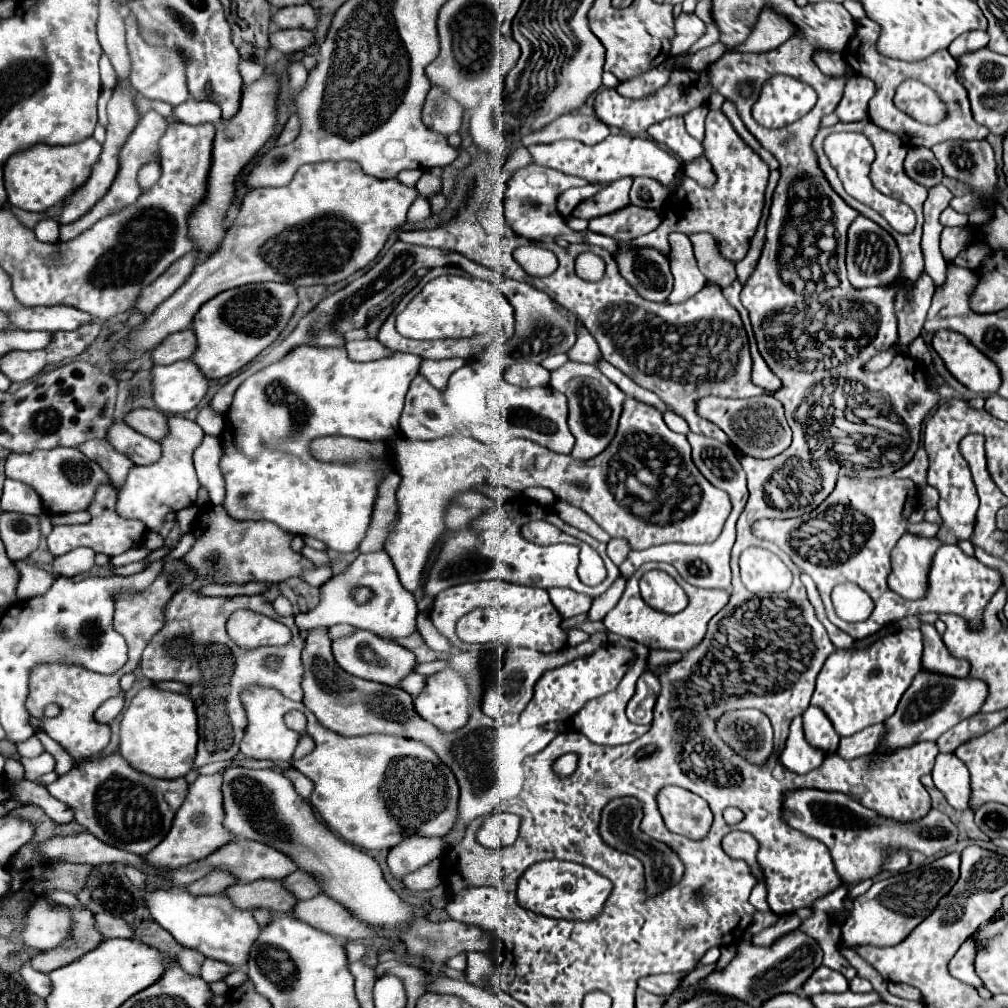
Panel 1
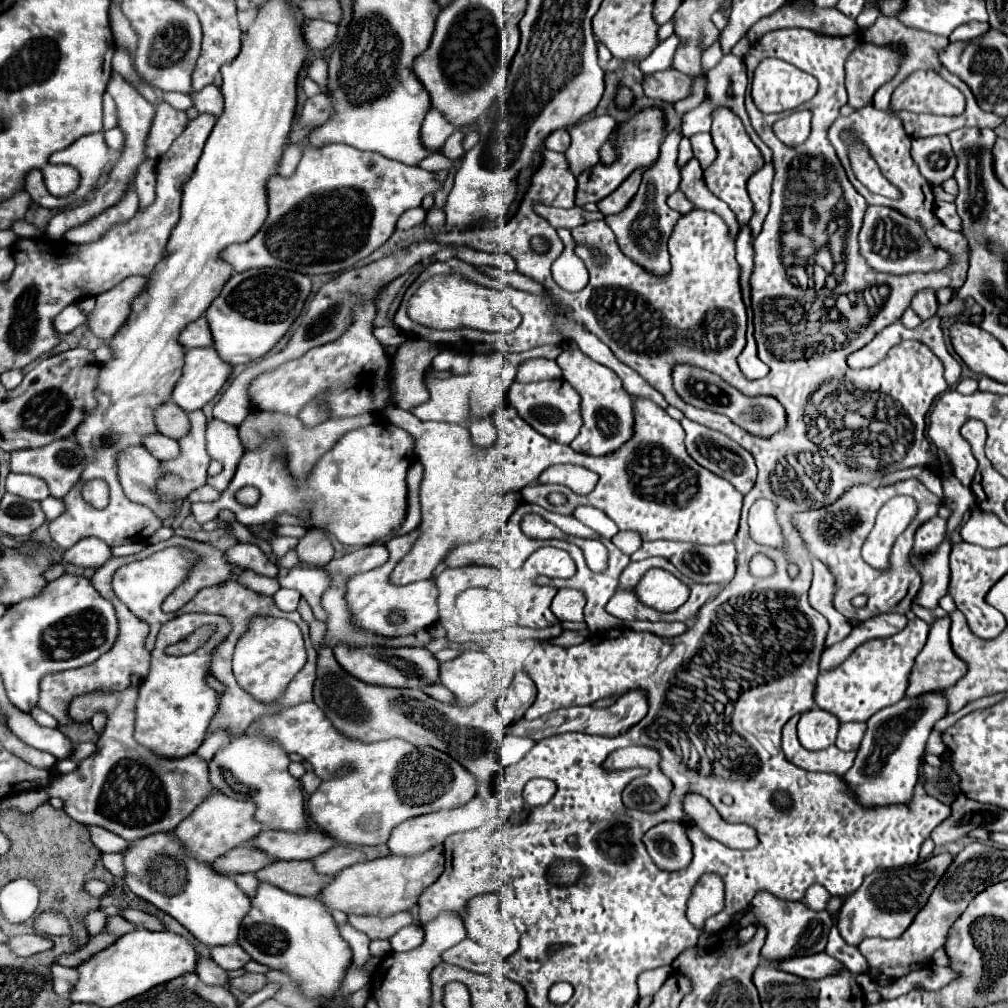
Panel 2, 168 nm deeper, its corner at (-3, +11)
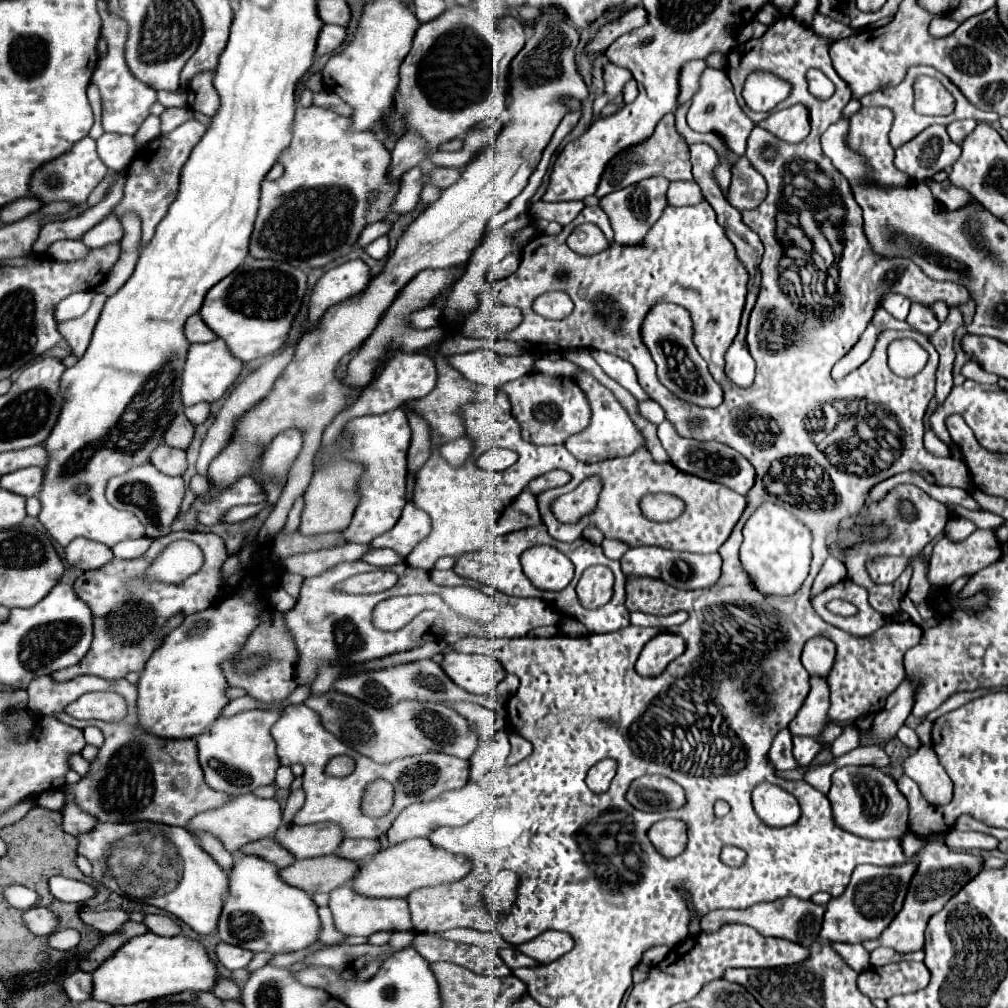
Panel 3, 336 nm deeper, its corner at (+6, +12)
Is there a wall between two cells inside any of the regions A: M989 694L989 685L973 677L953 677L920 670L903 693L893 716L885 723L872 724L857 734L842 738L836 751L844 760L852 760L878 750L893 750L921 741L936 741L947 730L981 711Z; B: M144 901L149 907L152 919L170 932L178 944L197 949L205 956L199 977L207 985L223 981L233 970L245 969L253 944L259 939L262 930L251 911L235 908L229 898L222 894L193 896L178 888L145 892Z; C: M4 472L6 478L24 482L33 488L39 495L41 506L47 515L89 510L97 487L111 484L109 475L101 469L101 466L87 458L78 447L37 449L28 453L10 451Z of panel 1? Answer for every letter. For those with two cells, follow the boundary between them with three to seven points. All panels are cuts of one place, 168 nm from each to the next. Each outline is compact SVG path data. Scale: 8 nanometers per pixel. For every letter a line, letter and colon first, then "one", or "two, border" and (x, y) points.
A: two, border (884, 723), (887, 732), (883, 737), (881, 749)
B: two, border (206, 959), (208, 957), (216, 959), (227, 963), (235, 969)
C: one

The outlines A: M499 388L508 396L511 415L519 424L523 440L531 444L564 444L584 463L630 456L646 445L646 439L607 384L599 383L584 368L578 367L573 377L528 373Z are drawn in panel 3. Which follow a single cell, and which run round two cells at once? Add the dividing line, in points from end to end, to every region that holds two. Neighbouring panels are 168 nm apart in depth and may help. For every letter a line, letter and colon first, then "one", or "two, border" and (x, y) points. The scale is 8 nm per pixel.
A: two, border (571, 378), (584, 394), (590, 416), (583, 429), (573, 433), (564, 443)

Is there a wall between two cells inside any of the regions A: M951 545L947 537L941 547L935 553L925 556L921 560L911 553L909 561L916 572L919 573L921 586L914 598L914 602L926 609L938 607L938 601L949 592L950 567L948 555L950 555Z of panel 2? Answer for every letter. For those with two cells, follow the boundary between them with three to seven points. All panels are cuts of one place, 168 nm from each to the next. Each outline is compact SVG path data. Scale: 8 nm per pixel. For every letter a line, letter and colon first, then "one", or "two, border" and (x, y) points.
A: one

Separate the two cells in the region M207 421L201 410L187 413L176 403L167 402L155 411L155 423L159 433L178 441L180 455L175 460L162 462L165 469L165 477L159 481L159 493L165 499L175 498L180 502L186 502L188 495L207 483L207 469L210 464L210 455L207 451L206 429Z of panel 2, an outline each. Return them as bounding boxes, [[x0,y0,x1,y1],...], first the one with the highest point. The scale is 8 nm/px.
[[155,402,191,441],[159,410,211,502]]

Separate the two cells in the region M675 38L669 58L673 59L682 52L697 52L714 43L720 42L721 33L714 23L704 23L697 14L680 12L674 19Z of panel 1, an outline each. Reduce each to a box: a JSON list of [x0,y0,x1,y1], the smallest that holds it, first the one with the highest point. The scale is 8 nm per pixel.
[[669,11,706,59],[688,23,721,54]]

